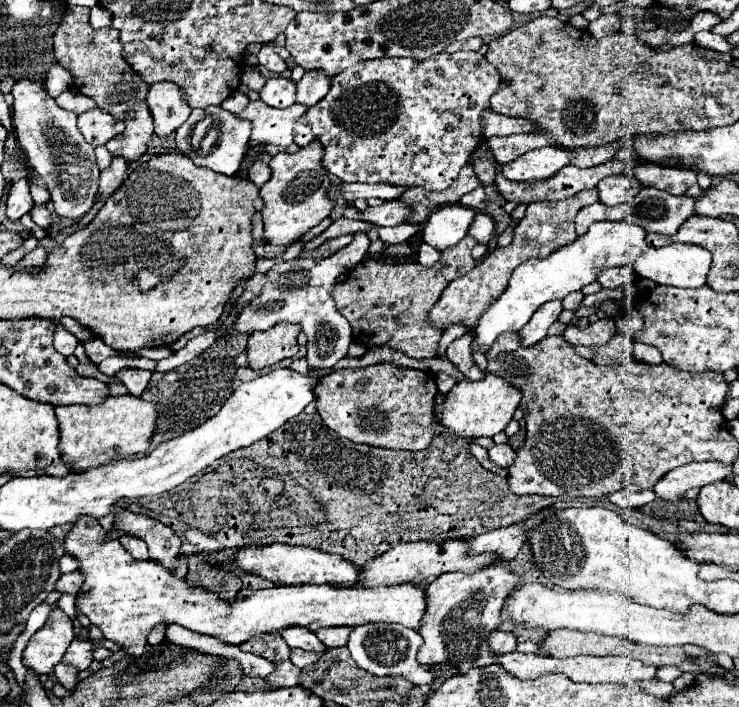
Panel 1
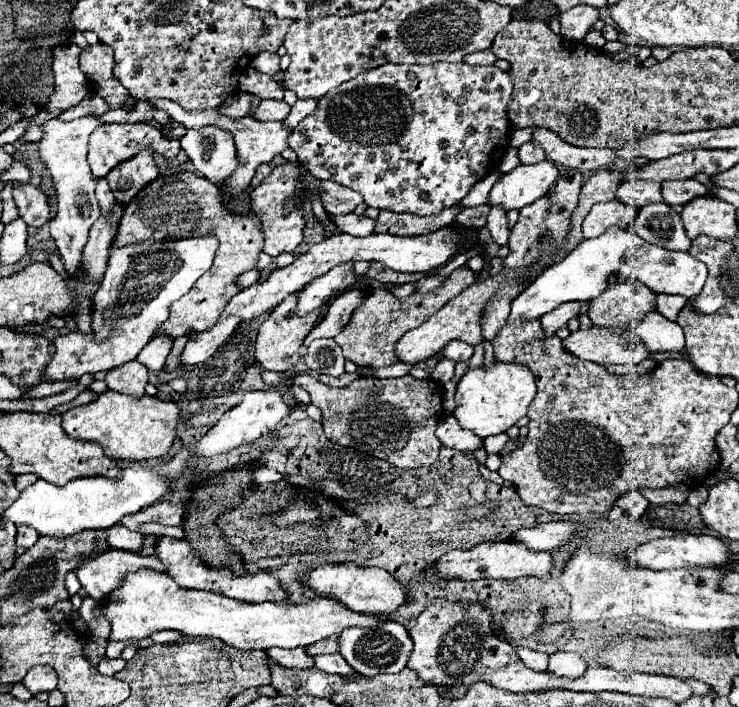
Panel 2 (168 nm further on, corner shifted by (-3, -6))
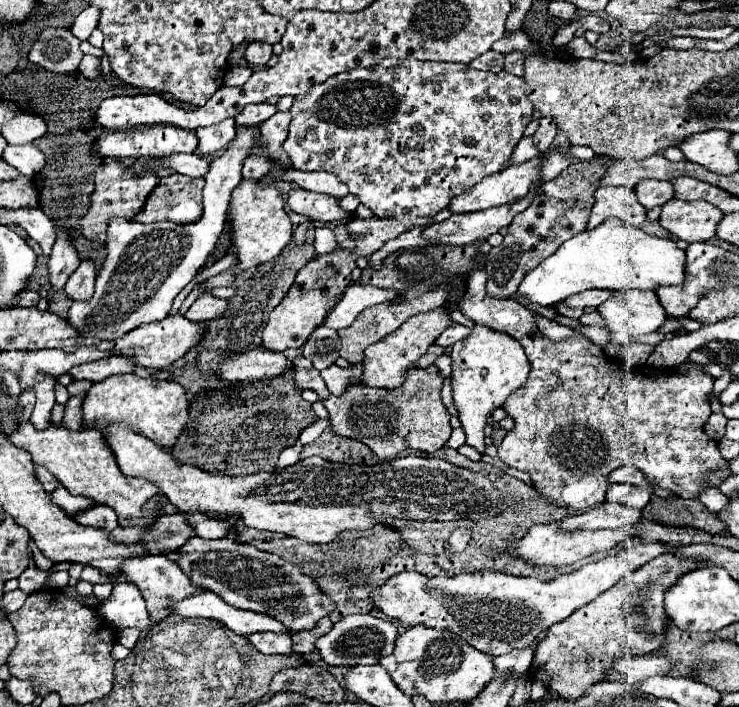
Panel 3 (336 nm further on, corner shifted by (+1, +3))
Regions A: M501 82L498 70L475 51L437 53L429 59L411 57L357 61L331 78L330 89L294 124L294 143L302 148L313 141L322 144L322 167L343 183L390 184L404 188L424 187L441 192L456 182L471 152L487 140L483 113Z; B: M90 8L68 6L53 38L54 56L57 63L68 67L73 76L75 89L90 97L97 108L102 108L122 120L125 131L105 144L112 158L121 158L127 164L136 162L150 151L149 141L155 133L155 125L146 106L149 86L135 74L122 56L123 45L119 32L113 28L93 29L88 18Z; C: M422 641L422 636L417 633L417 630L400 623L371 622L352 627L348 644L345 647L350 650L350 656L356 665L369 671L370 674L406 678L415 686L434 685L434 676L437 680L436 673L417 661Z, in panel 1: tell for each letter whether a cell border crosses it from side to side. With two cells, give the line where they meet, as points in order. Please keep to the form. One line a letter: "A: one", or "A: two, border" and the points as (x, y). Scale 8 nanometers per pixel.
A: one
B: one
C: one

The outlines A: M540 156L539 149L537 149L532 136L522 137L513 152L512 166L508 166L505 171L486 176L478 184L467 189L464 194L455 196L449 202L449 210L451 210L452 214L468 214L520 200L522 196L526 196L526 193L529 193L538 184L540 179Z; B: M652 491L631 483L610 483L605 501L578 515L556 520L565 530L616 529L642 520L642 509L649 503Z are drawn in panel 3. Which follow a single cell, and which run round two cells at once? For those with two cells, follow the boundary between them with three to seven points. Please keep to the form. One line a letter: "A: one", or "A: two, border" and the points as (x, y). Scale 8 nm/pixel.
A: two, border (539, 157), (531, 157), (525, 161), (512, 163)
B: two, border (604, 502), (624, 503), (641, 510)

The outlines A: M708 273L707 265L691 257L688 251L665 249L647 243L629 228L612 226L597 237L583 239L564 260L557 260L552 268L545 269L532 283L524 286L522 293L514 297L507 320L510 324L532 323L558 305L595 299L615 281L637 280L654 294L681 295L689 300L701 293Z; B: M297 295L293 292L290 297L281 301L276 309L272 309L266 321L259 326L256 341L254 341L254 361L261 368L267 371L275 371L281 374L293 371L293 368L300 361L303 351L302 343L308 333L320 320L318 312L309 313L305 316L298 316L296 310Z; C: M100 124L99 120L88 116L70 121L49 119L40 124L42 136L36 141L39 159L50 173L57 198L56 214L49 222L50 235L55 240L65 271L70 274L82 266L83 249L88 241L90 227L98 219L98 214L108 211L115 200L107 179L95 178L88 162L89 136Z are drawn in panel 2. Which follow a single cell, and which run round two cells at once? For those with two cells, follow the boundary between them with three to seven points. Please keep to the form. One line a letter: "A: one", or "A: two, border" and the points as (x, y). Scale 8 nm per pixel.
A: one
B: one
C: two, border (96, 178), (94, 193), (101, 210)

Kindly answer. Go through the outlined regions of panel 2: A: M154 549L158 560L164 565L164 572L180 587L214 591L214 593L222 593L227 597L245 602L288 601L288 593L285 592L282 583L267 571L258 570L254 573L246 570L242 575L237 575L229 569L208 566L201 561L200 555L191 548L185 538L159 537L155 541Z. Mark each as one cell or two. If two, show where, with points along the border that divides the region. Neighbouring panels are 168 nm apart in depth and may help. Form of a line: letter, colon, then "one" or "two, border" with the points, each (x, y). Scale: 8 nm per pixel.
A: one

